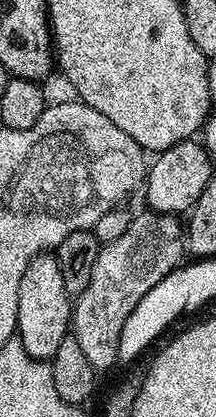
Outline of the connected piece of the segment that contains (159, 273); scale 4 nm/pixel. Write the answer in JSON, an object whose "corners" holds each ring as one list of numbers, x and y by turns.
{"corners":[[134,213,130,227,123,236,119,236,119,240,102,245,99,260,95,260,95,268,91,272,91,281,73,302,72,337,77,339,87,360,91,360,93,369,98,372,118,365,119,336,122,335,123,324,139,300,172,270,181,266,181,257,187,254,185,230,178,215,144,213]]}

